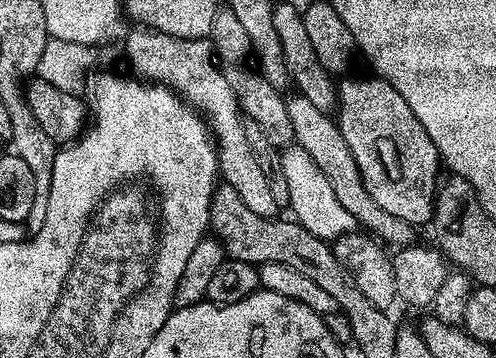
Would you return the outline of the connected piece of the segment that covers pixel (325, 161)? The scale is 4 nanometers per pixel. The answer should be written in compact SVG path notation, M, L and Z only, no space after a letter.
M294 95L294 98L291 96L286 105L288 117L292 122L295 142L302 149L308 151L312 159L315 159L316 165L327 176L332 191L336 194L336 199L339 199L344 209L351 213L361 226L363 224L362 227L365 230L379 238L387 237L394 244L394 247L411 244L415 240L415 226L409 225L404 219L396 219L396 215L388 215L388 211L384 211L374 202L372 195L366 190L366 184L362 181L360 171L356 167L356 159L352 159L352 153L344 143L335 120L329 114L313 106L306 97L301 95Z

